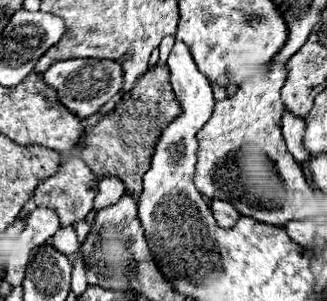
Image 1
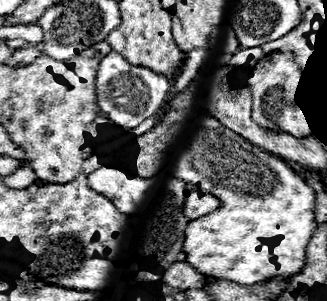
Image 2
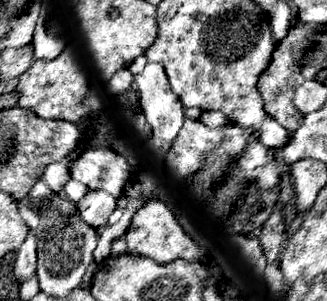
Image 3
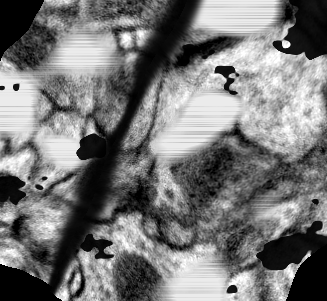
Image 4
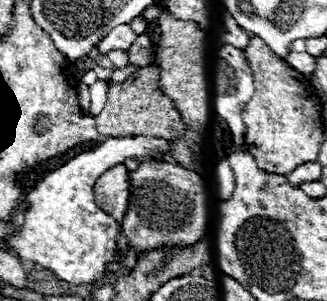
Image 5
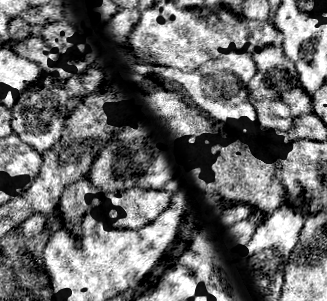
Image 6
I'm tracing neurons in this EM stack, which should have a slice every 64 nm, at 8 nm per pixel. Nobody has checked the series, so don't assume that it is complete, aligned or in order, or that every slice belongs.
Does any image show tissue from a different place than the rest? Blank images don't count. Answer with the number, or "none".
none

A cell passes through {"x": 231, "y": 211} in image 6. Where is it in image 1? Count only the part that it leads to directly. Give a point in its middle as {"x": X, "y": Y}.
{"x": 70, "y": 193}

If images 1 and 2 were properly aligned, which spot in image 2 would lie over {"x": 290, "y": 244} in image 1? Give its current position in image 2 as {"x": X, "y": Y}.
{"x": 198, "y": 264}

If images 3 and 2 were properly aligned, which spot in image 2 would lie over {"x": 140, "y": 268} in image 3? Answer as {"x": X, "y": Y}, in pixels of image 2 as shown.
{"x": 255, "y": 88}

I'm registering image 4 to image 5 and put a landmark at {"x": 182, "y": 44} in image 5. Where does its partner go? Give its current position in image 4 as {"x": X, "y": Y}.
{"x": 107, "y": 97}

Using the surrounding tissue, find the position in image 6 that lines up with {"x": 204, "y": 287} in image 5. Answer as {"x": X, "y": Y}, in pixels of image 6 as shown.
{"x": 50, "y": 103}

